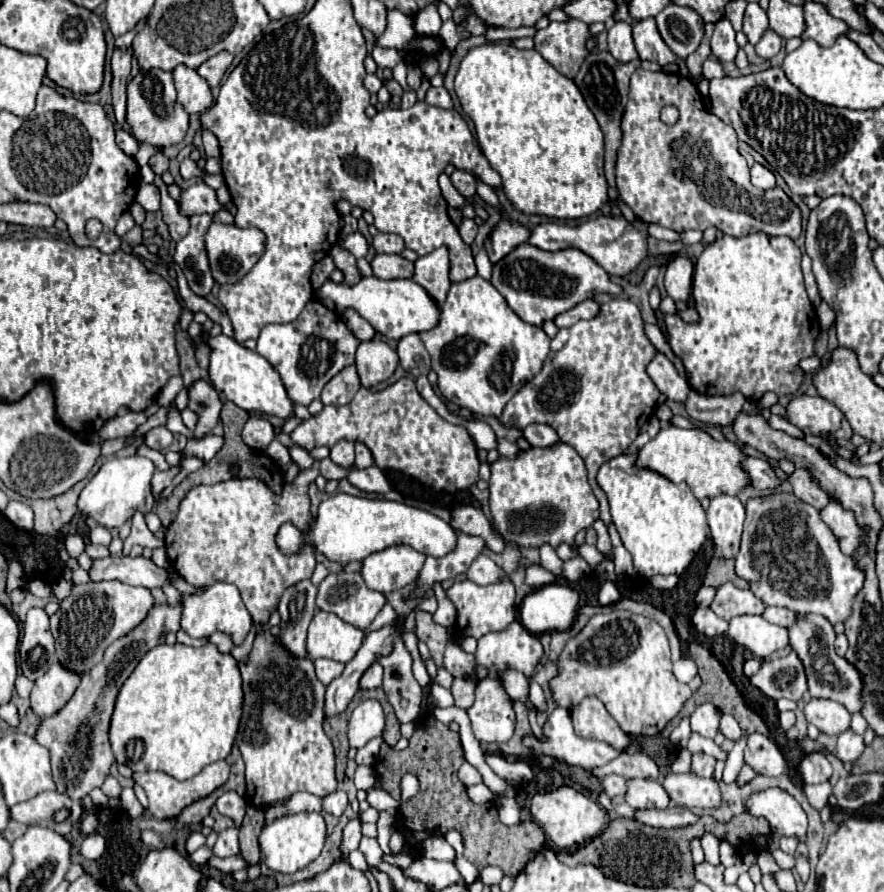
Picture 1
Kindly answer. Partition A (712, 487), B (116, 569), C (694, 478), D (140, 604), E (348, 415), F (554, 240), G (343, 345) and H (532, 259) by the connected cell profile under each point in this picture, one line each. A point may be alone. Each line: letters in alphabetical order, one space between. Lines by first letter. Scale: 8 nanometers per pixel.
A C
B
D
E
F
G
H

